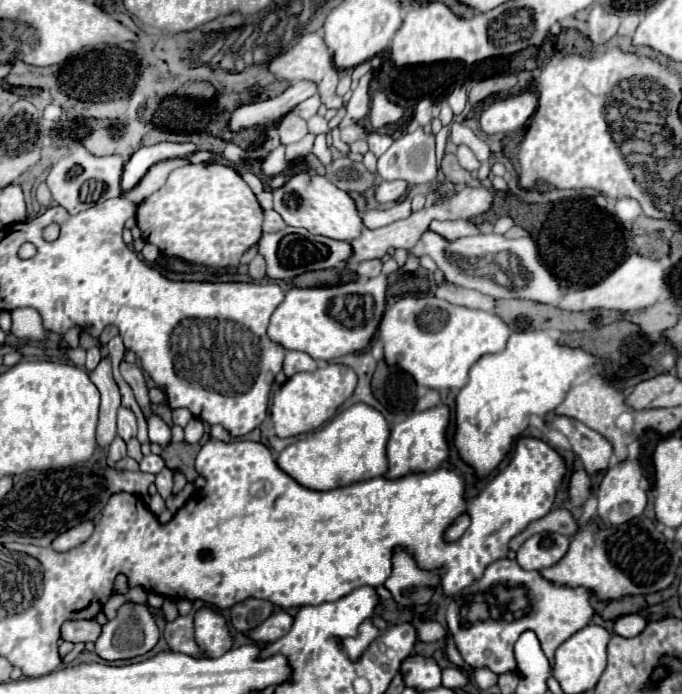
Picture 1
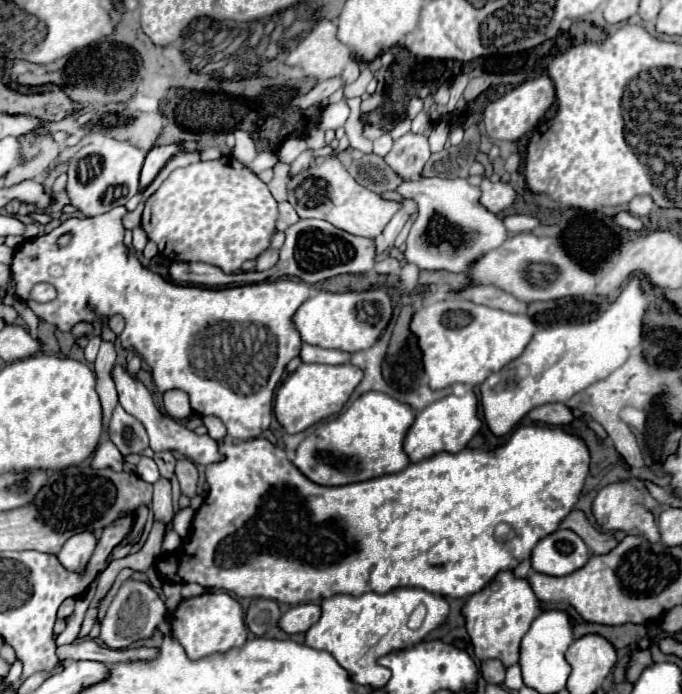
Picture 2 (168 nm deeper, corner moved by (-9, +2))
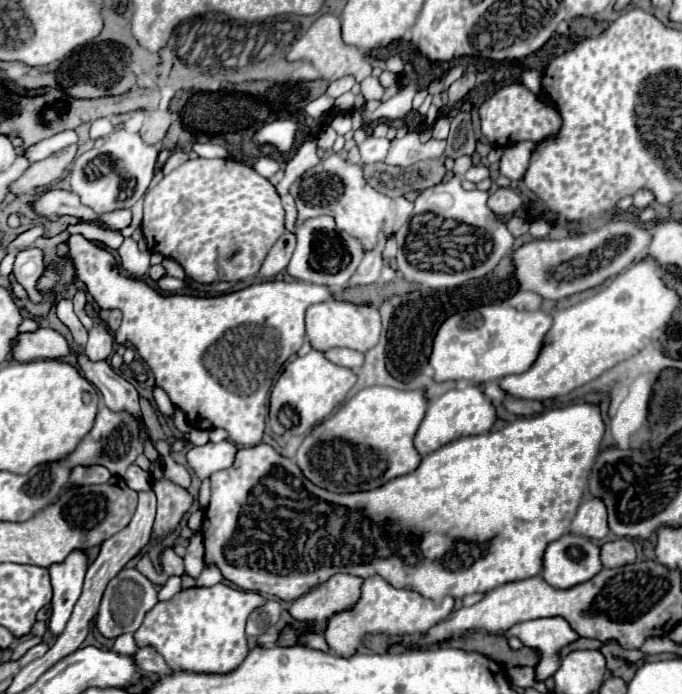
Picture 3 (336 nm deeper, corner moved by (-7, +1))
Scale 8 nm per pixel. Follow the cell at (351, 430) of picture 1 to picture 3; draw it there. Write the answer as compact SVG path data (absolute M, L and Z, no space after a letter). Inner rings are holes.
M379 385L365 387L305 437L297 451L297 465L311 483L333 493L381 487L389 479L415 471L419 465L421 457L413 447L413 435L425 411L427 401L423 391L399 391Z

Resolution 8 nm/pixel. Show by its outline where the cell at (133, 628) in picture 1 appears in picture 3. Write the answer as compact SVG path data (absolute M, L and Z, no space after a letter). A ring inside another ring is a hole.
M123 569L119 571L119 575L115 579L109 581L101 607L99 607L99 615L97 615L97 631L105 637L105 639L117 639L123 633L135 633L145 615L159 603L157 599L157 589L155 585L143 577L137 569Z

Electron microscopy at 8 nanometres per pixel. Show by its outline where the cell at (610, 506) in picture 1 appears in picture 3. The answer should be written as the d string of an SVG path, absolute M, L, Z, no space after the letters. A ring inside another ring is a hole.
M591 497L579 505L579 511L571 523L571 531L591 539L605 539L609 533L607 507L599 497Z

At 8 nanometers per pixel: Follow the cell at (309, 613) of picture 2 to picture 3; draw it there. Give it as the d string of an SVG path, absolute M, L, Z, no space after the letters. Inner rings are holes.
M333 575L327 583L293 601L289 613L301 623L325 623L327 617L351 607L359 599L361 583L363 579L355 575Z

